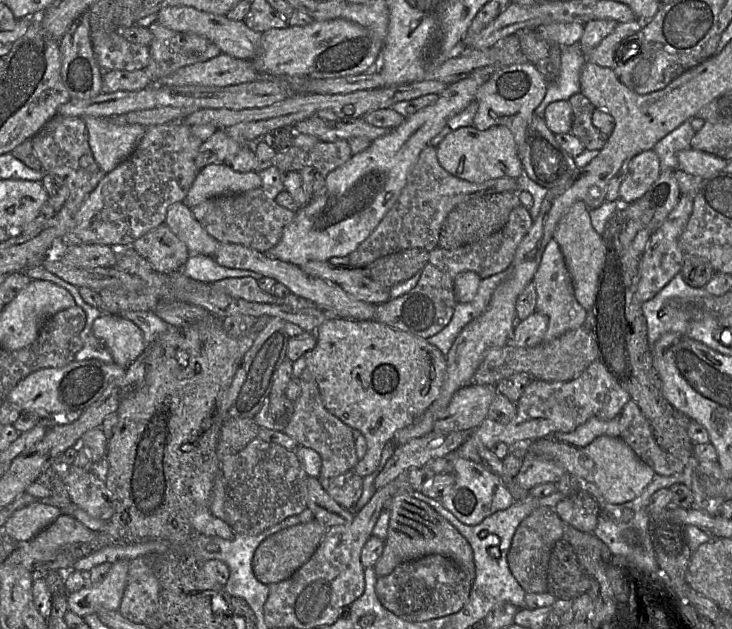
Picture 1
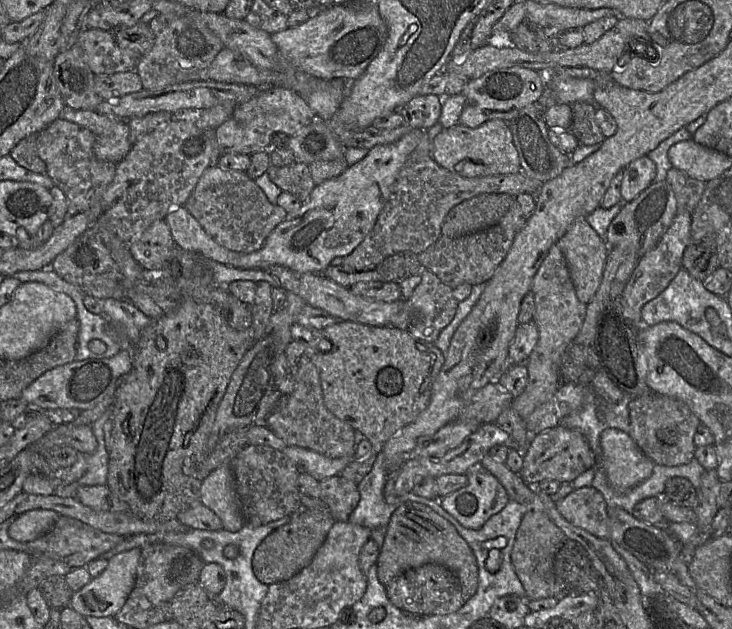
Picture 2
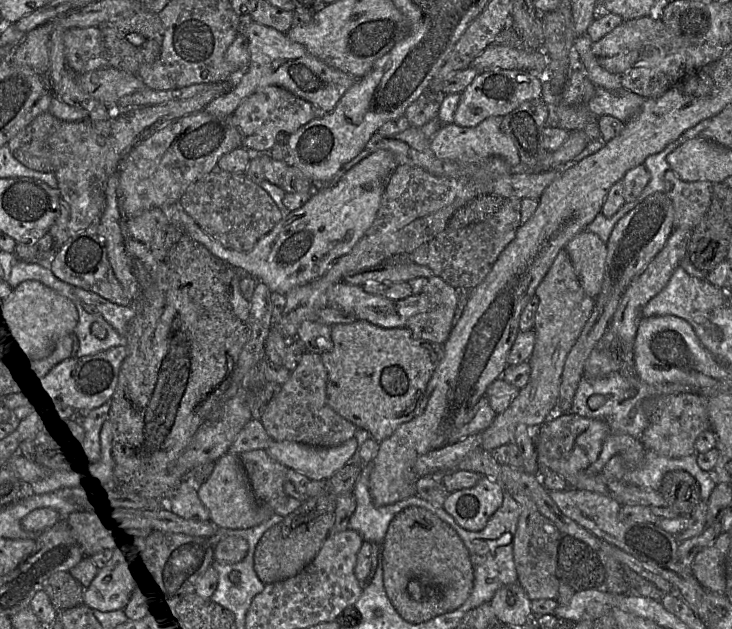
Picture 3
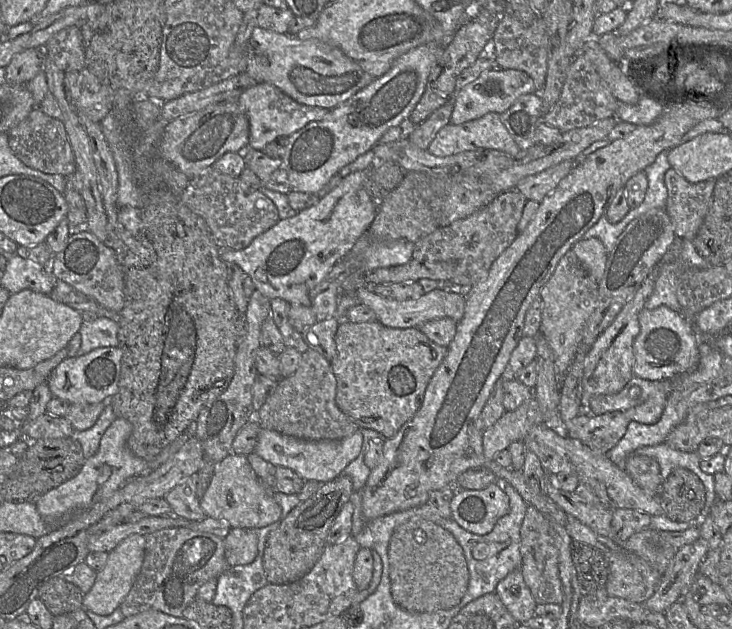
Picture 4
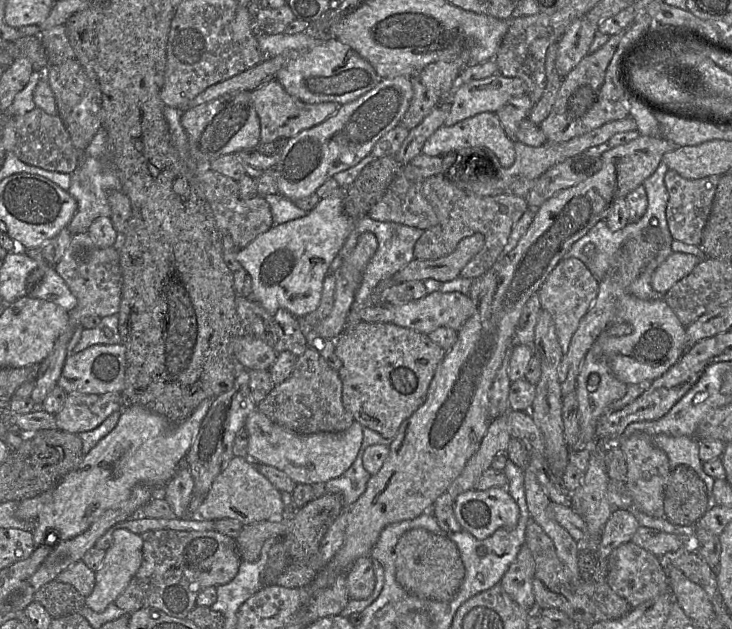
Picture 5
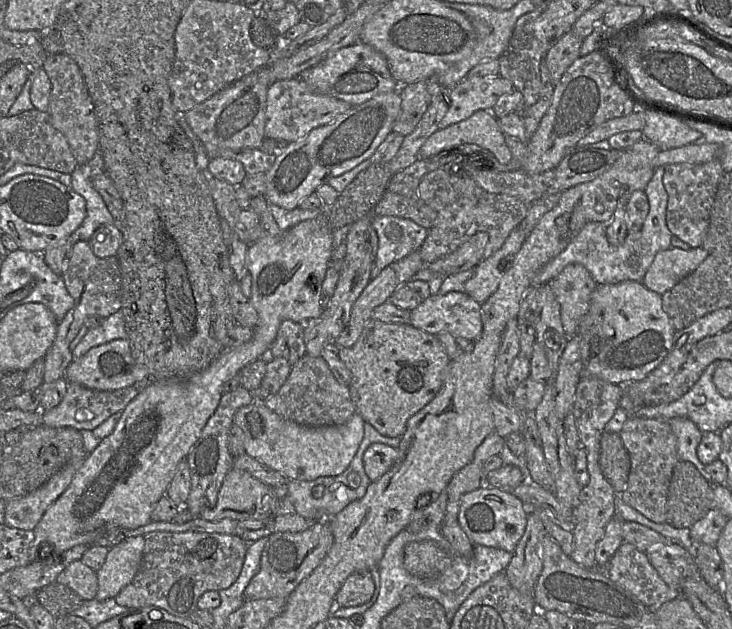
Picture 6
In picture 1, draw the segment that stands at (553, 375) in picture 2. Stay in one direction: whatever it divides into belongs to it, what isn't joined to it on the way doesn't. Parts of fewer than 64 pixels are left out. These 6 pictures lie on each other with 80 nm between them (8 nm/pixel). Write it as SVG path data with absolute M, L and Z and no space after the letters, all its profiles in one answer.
M553 238L548 242L543 251L531 283L536 291L536 311L545 315L548 320L543 342L550 342L565 332L584 325L587 312L574 296L571 279L563 256L557 242Z

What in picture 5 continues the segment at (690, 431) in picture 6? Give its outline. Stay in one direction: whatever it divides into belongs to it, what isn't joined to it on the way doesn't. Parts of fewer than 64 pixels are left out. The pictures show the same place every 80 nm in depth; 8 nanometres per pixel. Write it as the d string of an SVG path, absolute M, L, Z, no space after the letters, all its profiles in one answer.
M660 434L652 437L654 446L663 450L669 459L670 471L679 465L692 468L705 482L710 499L710 508L716 506L713 502L715 479L709 476L703 468L699 457L700 441L694 436L671 436Z

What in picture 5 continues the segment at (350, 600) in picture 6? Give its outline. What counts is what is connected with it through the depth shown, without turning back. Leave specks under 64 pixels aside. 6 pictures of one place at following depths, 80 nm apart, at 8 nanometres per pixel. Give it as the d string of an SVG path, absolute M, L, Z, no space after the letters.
M370 555L361 557L355 562L347 574L346 584L350 600L363 600L372 594L376 577Z

